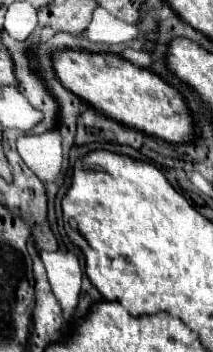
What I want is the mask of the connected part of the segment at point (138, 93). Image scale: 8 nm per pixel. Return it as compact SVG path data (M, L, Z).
M66 49L54 53L52 61L58 79L66 89L70 89L74 95L78 95L104 115L116 119L118 123L160 137L168 143L188 143L190 139L194 139L196 127L184 97L156 73L136 67L120 55L112 53Z

